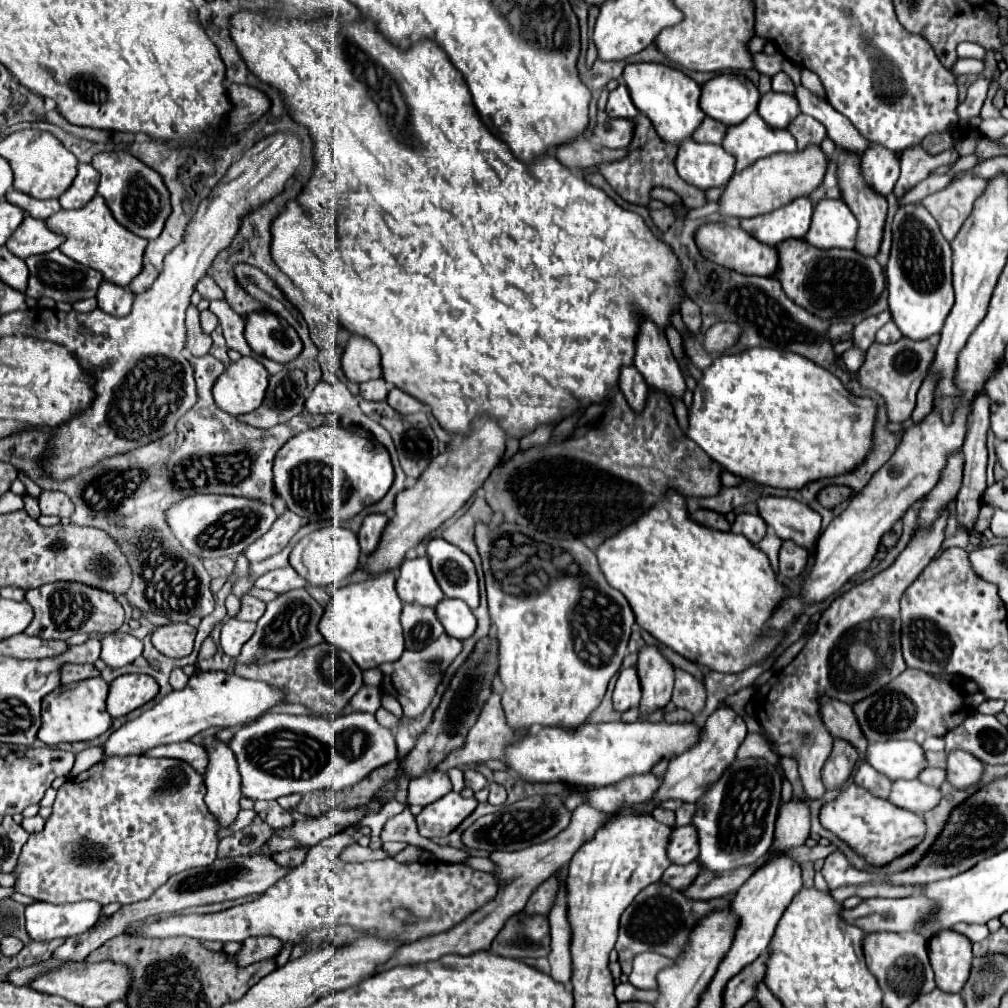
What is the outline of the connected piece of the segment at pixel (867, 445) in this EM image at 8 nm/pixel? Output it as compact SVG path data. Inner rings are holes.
M749 348L741 354L731 354L731 356L719 356L713 360L713 364L703 370L703 378L697 384L695 396L693 396L693 406L689 410L689 430L685 432L687 438L691 438L699 448L703 448L715 462L719 462L725 470L745 478L753 480L757 484L765 486L775 486L775 488L785 488L785 490L799 490L809 482L821 480L821 478L835 478L841 474L853 472L859 464L865 462L865 458L873 450L873 430L875 430L875 420L877 420L877 400L867 398L867 396L853 396L837 376L833 376L829 370L821 368L819 364L813 364L811 360L797 356L793 352L785 350L773 350L773 348Z

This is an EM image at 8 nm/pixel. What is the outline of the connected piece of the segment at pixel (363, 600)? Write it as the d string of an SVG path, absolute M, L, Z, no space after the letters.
M387 572L335 590L319 622L319 630L329 644L349 652L361 670L377 668L385 662L395 662L405 650L403 628L399 622L401 606L403 602L395 592L395 576Z

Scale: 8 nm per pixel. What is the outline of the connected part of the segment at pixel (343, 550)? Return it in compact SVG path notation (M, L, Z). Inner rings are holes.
M327 526L321 530L315 530L307 536L303 536L291 550L289 554L289 564L293 570L305 578L311 586L331 586L345 576L353 574L357 570L361 558L361 550L357 544L357 536L341 526Z

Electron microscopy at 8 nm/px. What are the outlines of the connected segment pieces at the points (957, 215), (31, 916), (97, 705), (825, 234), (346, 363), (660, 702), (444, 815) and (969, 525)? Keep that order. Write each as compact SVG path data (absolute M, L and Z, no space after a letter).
M967 174L959 180L953 180L941 192L929 194L927 198L921 200L921 204L937 220L945 240L951 242L957 236L961 224L967 220L967 216L973 208L973 202L985 190L985 184L987 184L987 180Z
M37 902L25 910L25 926L33 940L49 942L55 938L75 936L89 930L99 920L101 904L77 902L77 904L45 904Z
M103 678L97 680L81 680L77 684L59 686L43 700L41 716L43 724L39 728L37 738L47 746L57 746L63 742L85 742L101 736L111 728L113 718L105 710L109 684Z
M819 200L813 212L813 224L805 240L817 248L853 248L857 238L857 220L849 206L839 200Z
M349 336L349 344L343 354L343 372L351 382L367 382L381 378L381 356L379 350L365 338Z
M643 646L637 656L637 672L643 688L639 704L641 714L649 714L659 706L665 706L671 700L675 680L673 664L659 652L657 646Z
M449 792L421 810L417 816L419 834L425 838L443 838L451 834L477 808L477 804L475 798L463 798L457 792Z
M985 394L977 396L973 402L973 412L969 418L969 432L963 444L963 458L965 458L965 470L963 470L963 484L961 490L955 498L955 512L957 512L957 522L963 524L965 530L973 530L973 524L979 516L981 510L981 496L987 488L985 484L985 466L987 466L987 432L989 432L989 398Z

